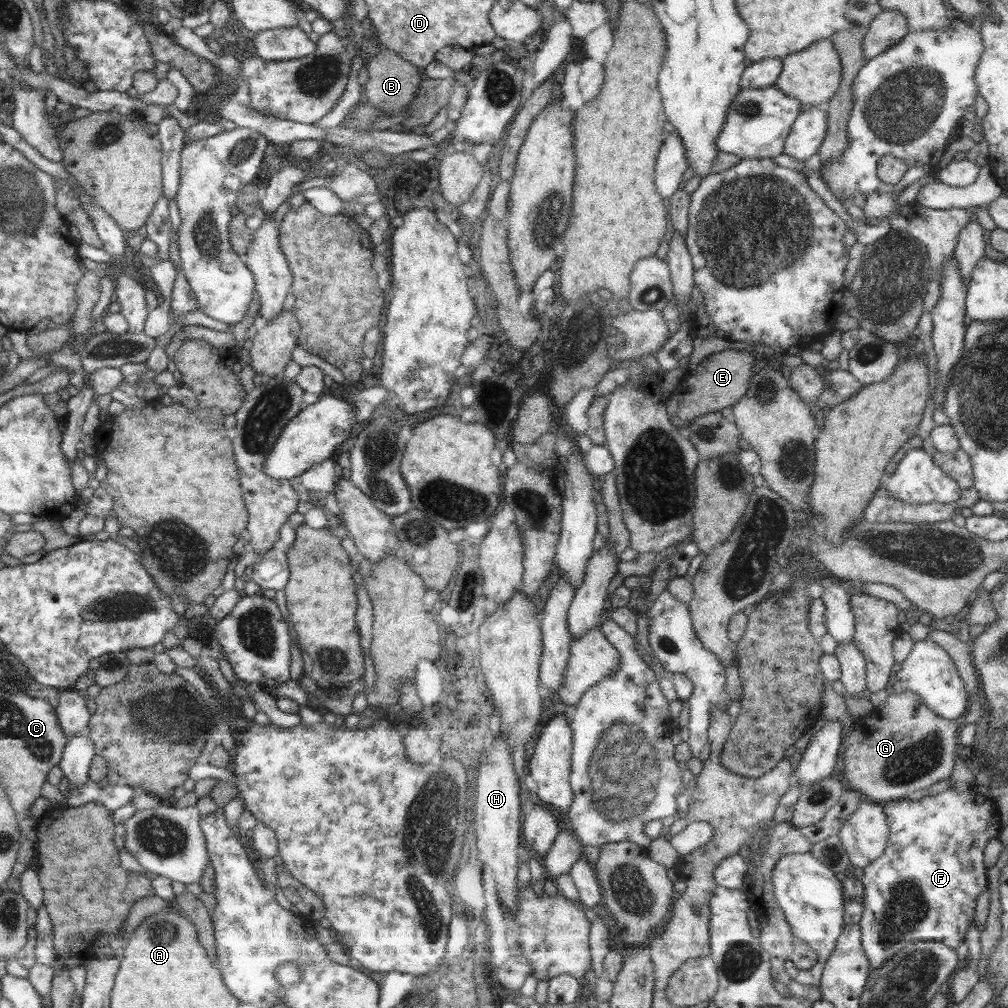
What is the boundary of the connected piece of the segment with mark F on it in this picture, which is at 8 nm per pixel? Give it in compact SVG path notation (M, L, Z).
M978 786L972 787L968 792L958 792L952 789L946 789L935 796L926 796L918 801L910 800L896 800L887 801L882 804L883 812L890 828L890 837L888 844L886 844L886 851L876 860L864 869L864 877L861 879L864 888L863 896L863 912L858 923L861 933L861 944L868 957L871 968L880 968L882 964L886 964L890 958L894 957L902 948L908 946L910 943L917 941L935 941L946 944L949 948L958 949L960 943L965 941L966 932L972 919L976 916L977 898L984 890L988 890L987 883L987 868L984 865L984 848L990 839L998 839L1000 831L993 828L993 819L995 818L995 811L986 794L985 788Z

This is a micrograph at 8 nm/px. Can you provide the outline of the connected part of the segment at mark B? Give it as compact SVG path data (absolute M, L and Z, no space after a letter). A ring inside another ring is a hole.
M382 48L378 54L365 58L365 60L369 78L362 86L363 101L376 106L378 110L382 110L386 114L394 115L414 100L414 96L416 96L416 92L420 88L420 82L423 79L422 74L418 73L418 67L404 60L392 49L386 48Z

